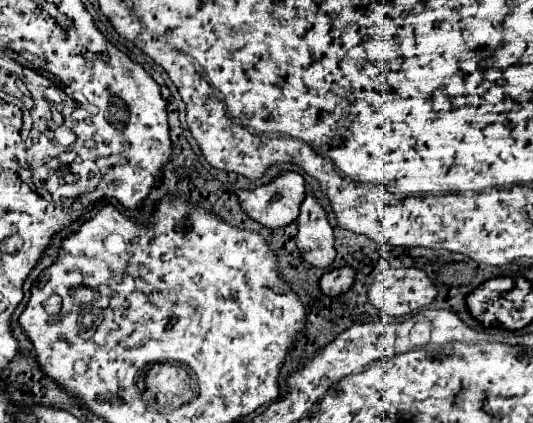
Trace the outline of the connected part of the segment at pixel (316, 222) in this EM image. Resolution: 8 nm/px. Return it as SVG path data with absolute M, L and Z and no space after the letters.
M312 191L306 193L296 223L298 223L296 243L302 257L314 267L328 267L336 257L334 231L328 223L328 213L318 203Z

